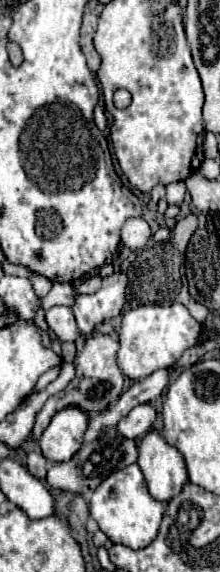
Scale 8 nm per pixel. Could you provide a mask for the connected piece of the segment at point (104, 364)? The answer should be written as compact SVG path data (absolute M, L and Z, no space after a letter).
M98 333L98 335L92 335L90 339L86 339L84 349L76 355L76 375L74 375L74 379L70 381L70 385L68 385L64 391L52 395L52 397L44 403L44 407L38 411L36 421L34 421L34 429L32 429L32 439L34 439L34 443L38 443L40 435L42 435L44 429L48 427L50 419L52 419L54 413L60 411L62 407L78 405L80 409L84 409L84 411L88 411L90 415L94 415L94 413L100 413L100 411L108 409L108 405L114 403L114 401L120 397L122 387L124 387L124 375L122 375L122 371L120 371L118 365L116 365L116 355L118 355L118 339L116 339L116 337Z

